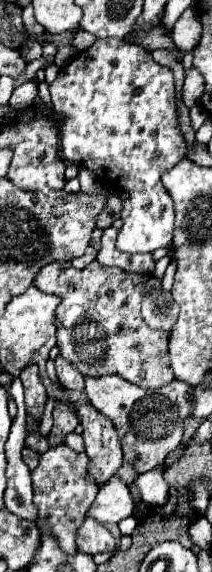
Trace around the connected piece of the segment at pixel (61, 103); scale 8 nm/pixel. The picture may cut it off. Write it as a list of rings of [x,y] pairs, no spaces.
[[[99,39],[59,69],[57,79],[49,85],[49,93],[55,113],[67,115],[61,125],[63,157],[91,169],[99,181],[105,181],[111,189],[125,191],[129,195],[123,201],[123,227],[117,235],[117,249],[125,253],[151,253],[159,247],[169,247],[175,215],[173,201],[161,185],[161,175],[167,173],[167,169],[173,169],[179,159],[185,159],[185,139],[177,123],[173,73],[155,63],[151,53],[139,43],[131,43],[127,39]]]

